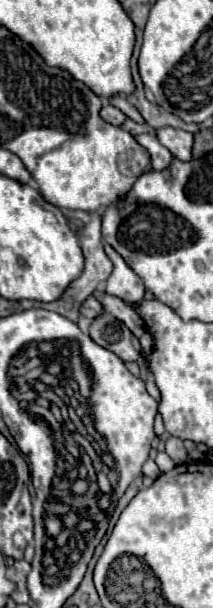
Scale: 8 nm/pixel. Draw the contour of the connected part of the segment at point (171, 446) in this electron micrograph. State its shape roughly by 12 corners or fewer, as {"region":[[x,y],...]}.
{"region":[[177,437],[165,441],[165,453],[175,463],[187,461],[183,441]]}

